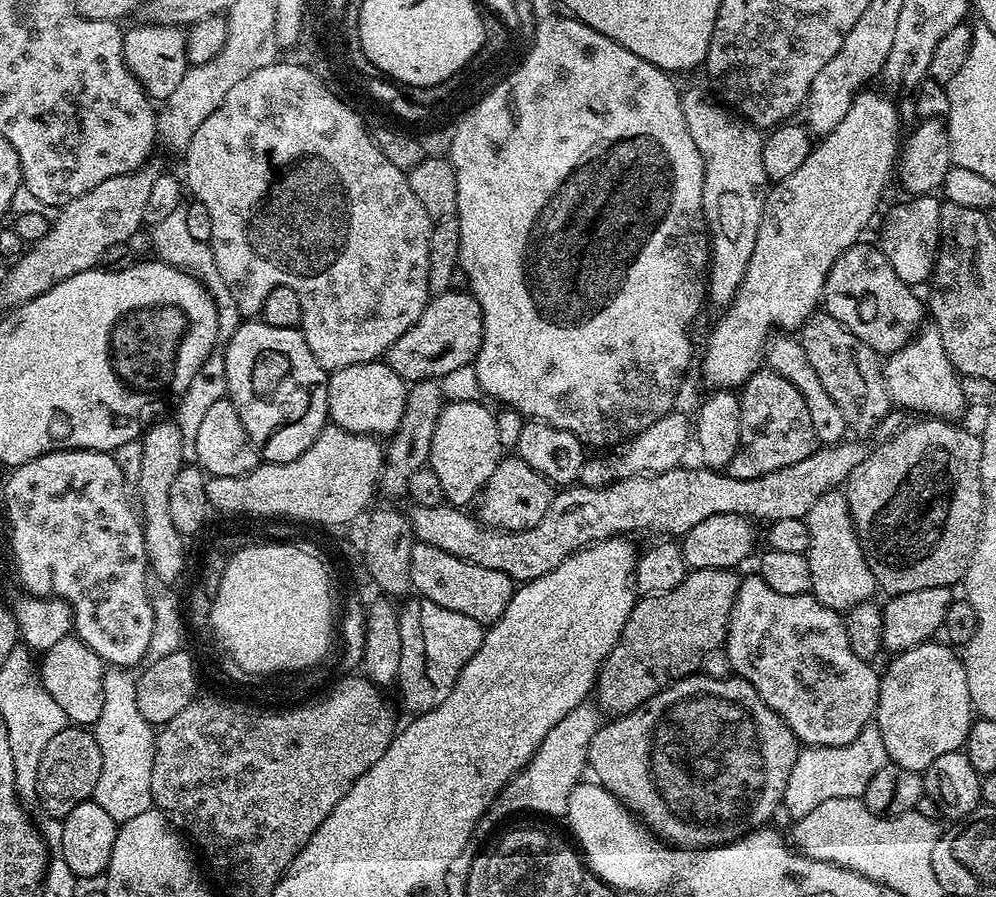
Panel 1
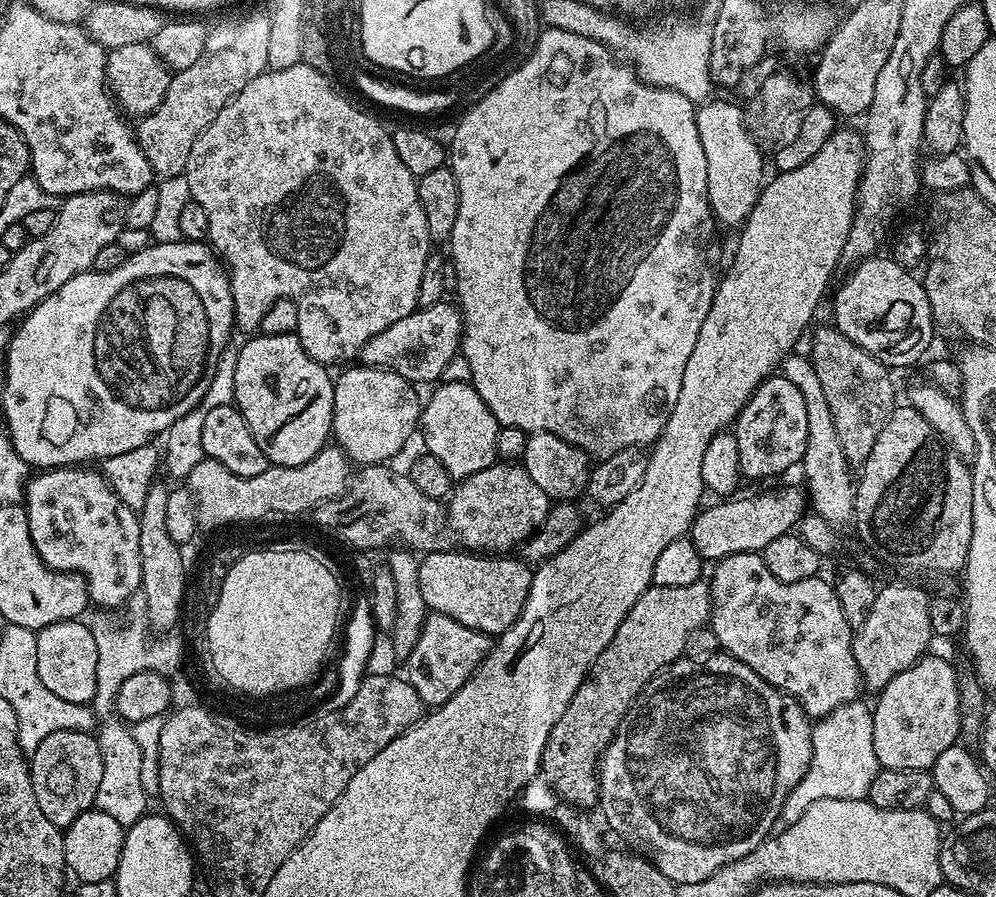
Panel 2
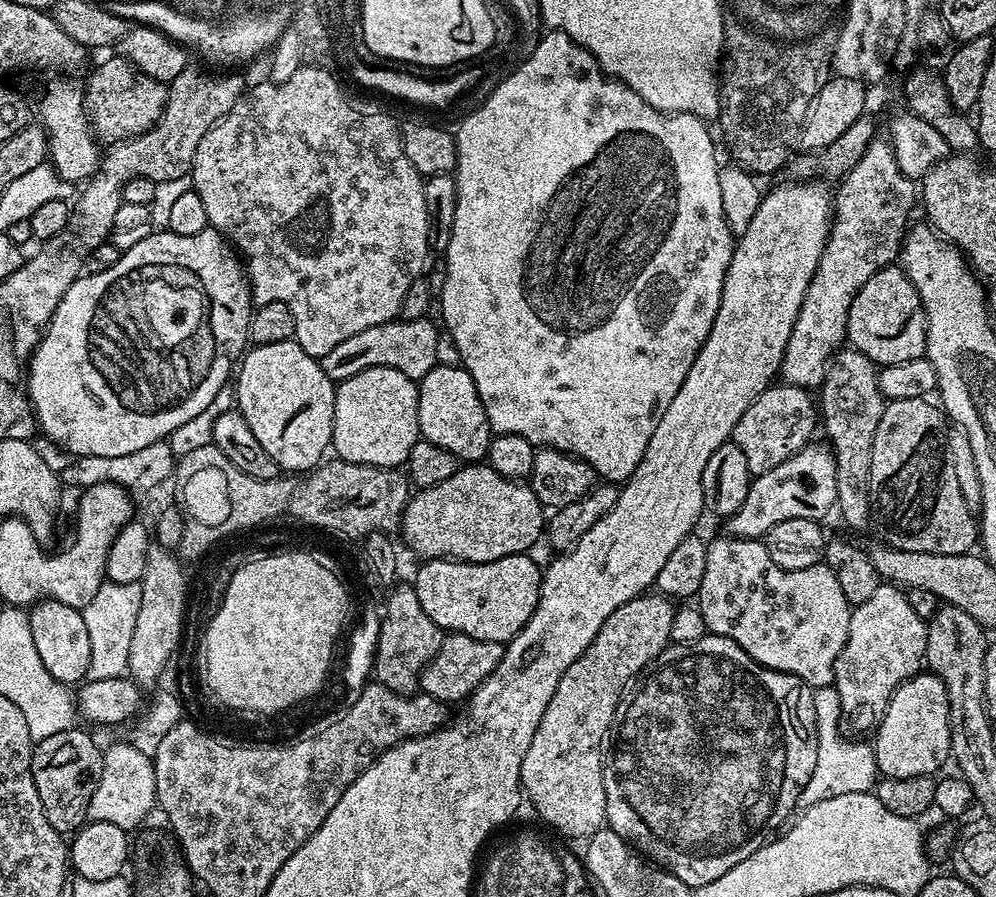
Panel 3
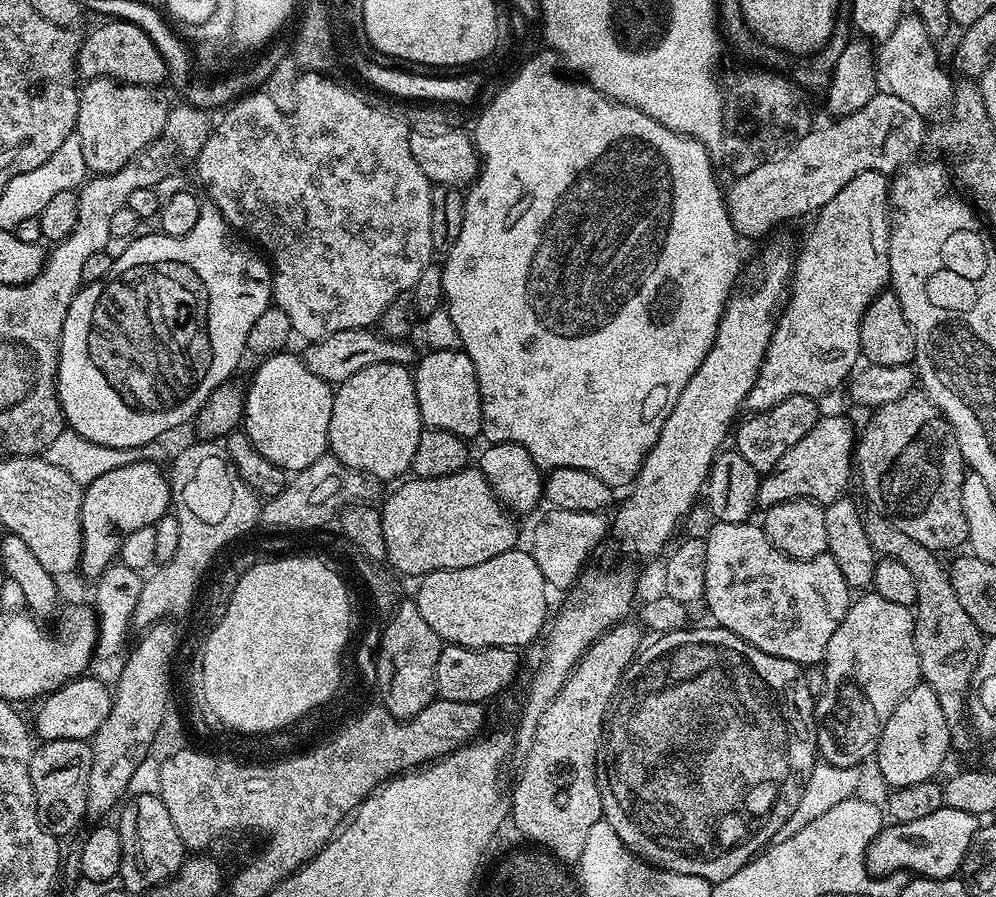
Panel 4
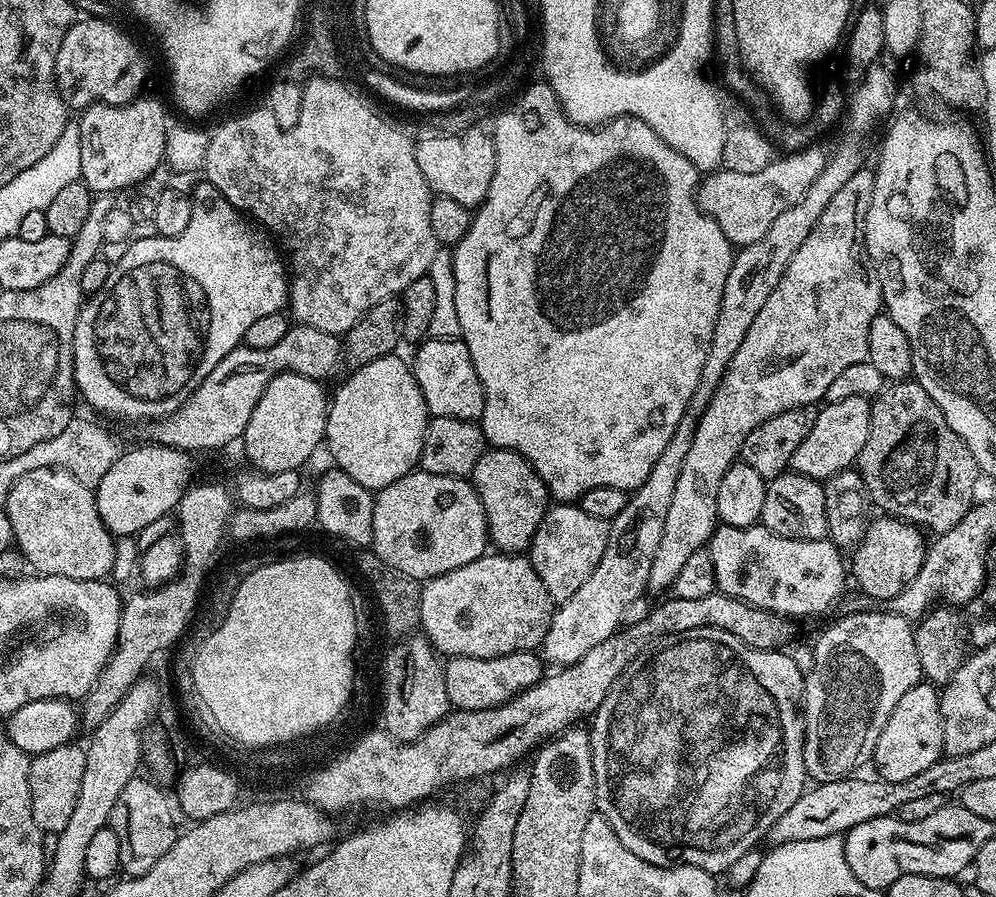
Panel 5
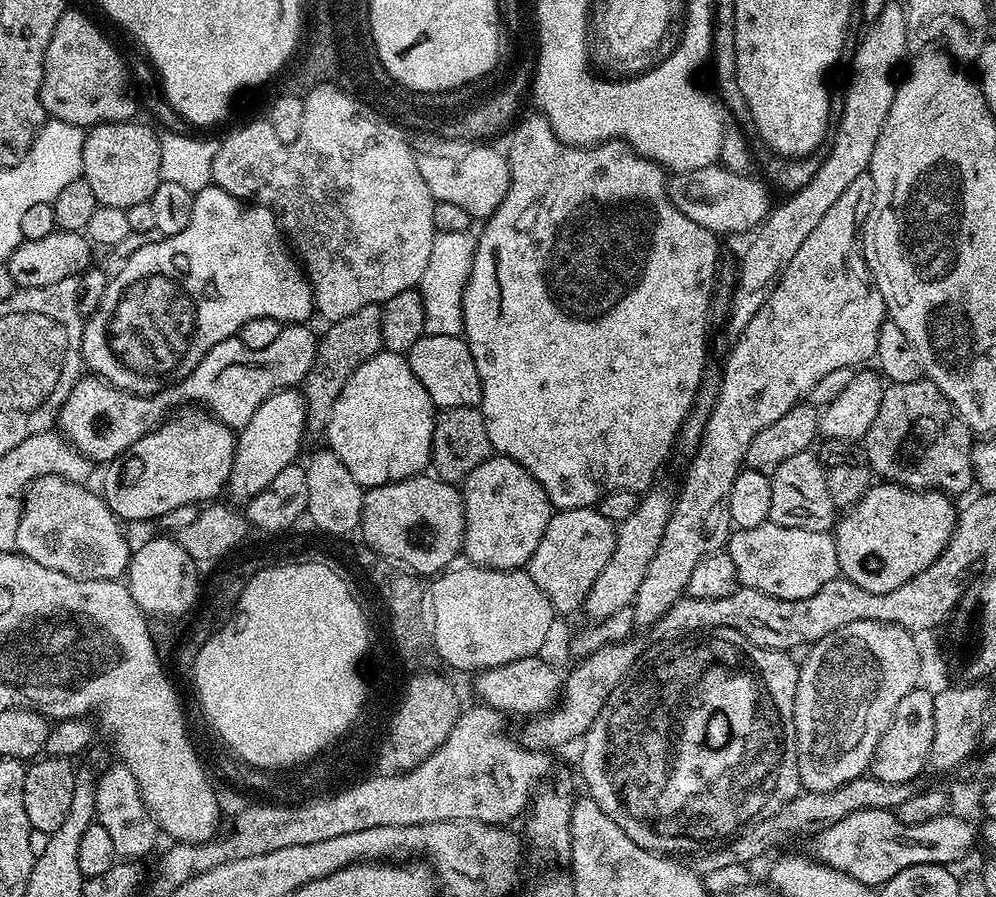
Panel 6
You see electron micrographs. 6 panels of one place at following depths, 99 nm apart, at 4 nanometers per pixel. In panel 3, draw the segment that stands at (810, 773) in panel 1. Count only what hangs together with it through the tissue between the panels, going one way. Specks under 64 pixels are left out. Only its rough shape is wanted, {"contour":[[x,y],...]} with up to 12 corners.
{"contour":[[834,686],[812,697],[819,740],[796,803],[869,791],[875,749],[842,738]]}

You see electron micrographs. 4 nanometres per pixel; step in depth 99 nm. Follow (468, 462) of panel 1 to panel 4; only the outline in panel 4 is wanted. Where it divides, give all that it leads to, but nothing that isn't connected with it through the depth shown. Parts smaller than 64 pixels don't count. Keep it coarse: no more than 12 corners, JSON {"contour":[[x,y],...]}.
{"contour":[[434,348],[414,364],[421,425],[479,437],[474,362]]}

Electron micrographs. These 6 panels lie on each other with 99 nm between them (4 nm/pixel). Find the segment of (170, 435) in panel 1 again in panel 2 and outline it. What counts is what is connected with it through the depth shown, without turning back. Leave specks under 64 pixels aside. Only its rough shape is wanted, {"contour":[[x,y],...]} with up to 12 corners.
{"contour":[[169,485],[138,509],[140,588],[152,624],[181,619],[190,583],[166,530]]}

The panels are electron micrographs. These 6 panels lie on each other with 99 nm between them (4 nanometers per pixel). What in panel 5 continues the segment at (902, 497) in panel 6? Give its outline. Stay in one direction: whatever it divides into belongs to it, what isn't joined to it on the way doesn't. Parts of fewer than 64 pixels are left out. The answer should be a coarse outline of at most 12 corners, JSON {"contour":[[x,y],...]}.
{"contour":[[887,514],[851,553],[850,576],[887,602],[922,570],[925,533]]}

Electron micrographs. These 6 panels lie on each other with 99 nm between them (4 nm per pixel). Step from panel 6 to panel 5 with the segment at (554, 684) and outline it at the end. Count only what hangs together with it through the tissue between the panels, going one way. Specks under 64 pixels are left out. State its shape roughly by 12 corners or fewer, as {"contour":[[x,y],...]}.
{"contour":[[535,651],[451,657],[448,703],[497,708],[545,675]]}

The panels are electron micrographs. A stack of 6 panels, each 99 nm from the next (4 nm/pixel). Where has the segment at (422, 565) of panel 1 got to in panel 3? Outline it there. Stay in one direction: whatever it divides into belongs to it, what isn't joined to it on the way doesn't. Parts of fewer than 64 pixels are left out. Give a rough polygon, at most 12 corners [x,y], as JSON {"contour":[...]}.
{"contour":[[521,554],[431,558],[415,588],[445,633],[504,644],[530,622],[542,568]]}

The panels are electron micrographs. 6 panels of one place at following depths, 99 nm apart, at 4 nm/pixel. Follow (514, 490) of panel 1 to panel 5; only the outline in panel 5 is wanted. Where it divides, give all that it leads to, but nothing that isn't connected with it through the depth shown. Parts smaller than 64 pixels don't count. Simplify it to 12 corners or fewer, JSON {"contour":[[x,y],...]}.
{"contour":[[471,479],[379,489],[376,548],[433,580],[489,551]]}

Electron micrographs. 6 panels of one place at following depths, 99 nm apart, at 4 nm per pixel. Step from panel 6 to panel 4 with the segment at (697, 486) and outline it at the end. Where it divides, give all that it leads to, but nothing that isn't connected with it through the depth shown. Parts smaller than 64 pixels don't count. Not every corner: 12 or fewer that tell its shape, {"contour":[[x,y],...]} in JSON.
{"contour":[[889,177],[815,213],[749,413],[861,363],[890,284]]}

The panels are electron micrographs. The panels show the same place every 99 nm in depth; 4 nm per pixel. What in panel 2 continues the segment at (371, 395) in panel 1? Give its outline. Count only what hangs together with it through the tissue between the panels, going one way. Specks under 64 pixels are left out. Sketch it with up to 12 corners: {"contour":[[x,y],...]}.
{"contour":[[348,366],[332,436],[349,461],[383,464],[417,431],[412,381]]}

